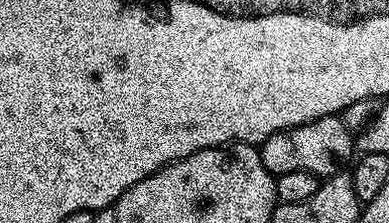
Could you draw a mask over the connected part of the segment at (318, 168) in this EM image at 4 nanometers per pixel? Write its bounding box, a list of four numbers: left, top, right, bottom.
[260,117,355,176]

